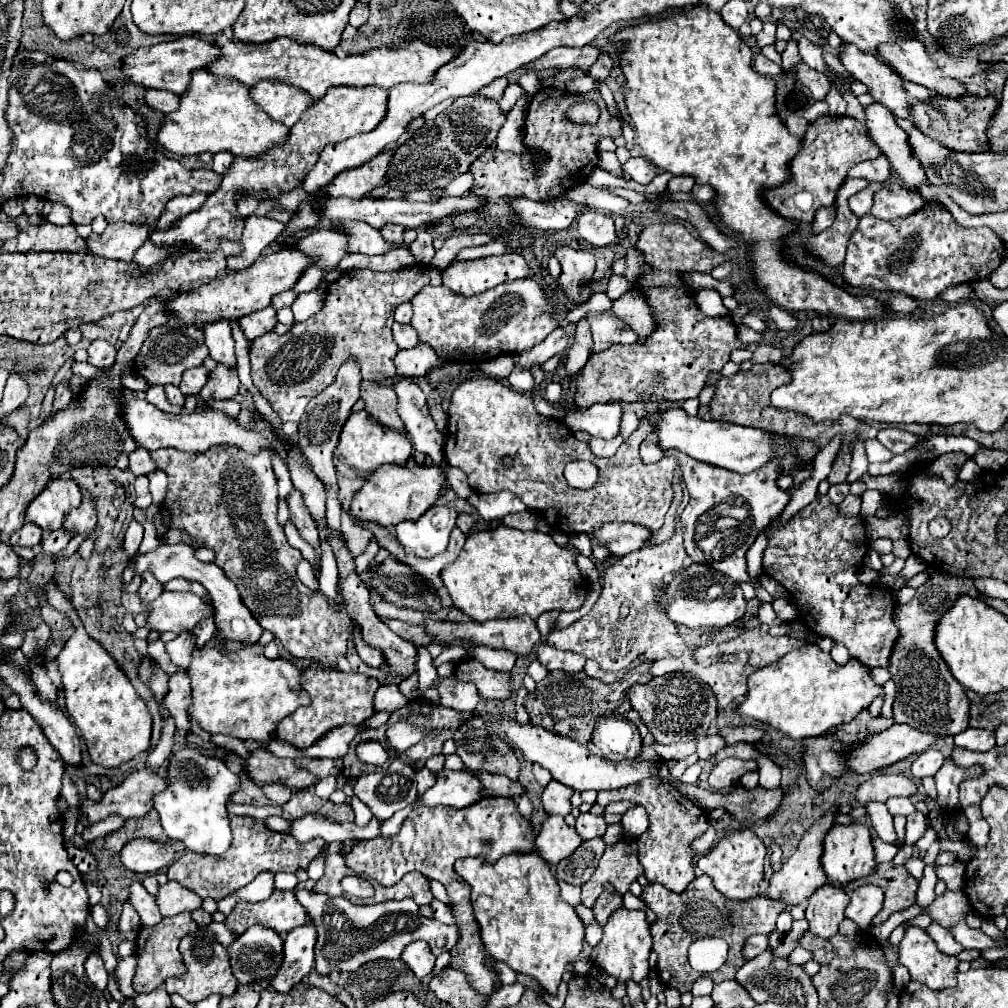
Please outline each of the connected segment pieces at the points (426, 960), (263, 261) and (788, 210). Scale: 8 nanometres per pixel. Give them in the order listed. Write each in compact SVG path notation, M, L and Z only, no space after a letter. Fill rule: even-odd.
M416 940L416 942L412 942L412 944L402 952L402 960L410 966L410 970L412 970L418 978L424 978L424 976L432 974L436 956L432 954L432 950L428 950L428 944L426 944L426 942Z
M288 246L288 248L282 248L280 252L260 256L250 268L228 274L224 280L212 280L200 288L178 294L176 298L172 298L172 302L168 302L168 308L184 324L194 324L194 322L206 324L206 322L214 322L216 318L238 320L246 314L252 314L270 306L272 296L284 290L290 290L308 266L312 266L312 258L308 258L308 254L304 254L302 250L292 250L292 246Z
M828 114L816 122L816 126L814 122L808 126L802 138L802 148L790 162L790 180L782 186L762 190L762 200L782 218L810 224L818 208L834 204L834 196L848 170L858 162L877 158L879 154L879 147L867 135L865 123L848 116L836 118L834 114Z

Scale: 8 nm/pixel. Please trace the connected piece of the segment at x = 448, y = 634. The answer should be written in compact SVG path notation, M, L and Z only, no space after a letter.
M520 616L520 618L508 618L508 620L490 620L490 622L432 622L426 620L424 626L428 628L428 632L434 636L436 642L440 644L450 644L452 640L466 640L478 646L488 646L488 648L502 648L502 650L510 650L516 652L518 656L526 656L530 654L536 644L540 642L540 632L536 628L536 622L528 616Z

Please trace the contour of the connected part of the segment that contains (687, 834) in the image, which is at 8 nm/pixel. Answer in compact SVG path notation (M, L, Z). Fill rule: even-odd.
M646 778L644 782L618 788L618 790L602 790L598 792L598 804L608 806L608 802L620 802L630 800L636 804L642 804L650 816L650 830L638 836L638 860L644 866L644 876L648 882L658 882L666 886L672 892L684 892L688 884L696 878L694 872L694 858L696 852L692 850L692 840L702 836L708 830L708 816L706 812L694 804L692 800L684 798L676 788L670 784L658 780L658 778Z

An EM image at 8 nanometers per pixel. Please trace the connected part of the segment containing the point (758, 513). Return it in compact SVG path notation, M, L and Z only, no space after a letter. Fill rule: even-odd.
M650 434L646 442L640 446L640 456L644 462L658 462L664 456L674 456L682 466L684 482L690 492L690 502L680 516L680 528L684 534L684 548L688 556L698 564L712 566L714 570L730 576L734 582L748 582L750 576L746 572L746 558L744 558L746 550L756 540L756 536L772 522L772 518L778 516L784 510L784 506L790 502L790 492L784 492L776 486L778 474L784 472L790 466L790 462L772 460L764 468L754 470L752 474L732 474L732 470L708 466L706 462L694 460L678 450L660 450L660 446L656 446L654 434ZM732 498L744 500L748 508L748 518L744 518L742 524L728 524L728 536L712 536L718 530L718 522L720 522L716 520L714 508Z

